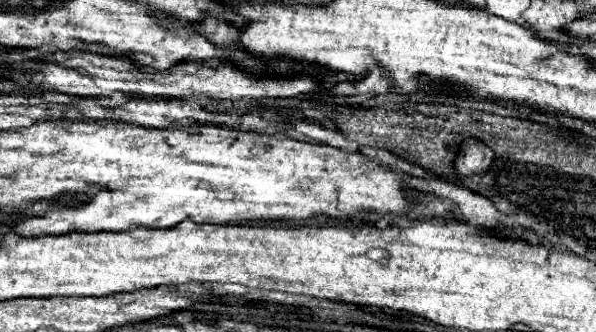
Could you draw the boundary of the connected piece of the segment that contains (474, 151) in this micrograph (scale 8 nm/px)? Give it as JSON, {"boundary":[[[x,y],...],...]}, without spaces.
{"boundary":[[[468,137],[462,141],[462,149],[458,149],[458,157],[454,157],[454,169],[458,169],[458,175],[468,177],[474,171],[484,173],[490,163],[494,161],[494,151],[480,141],[474,141]]]}

